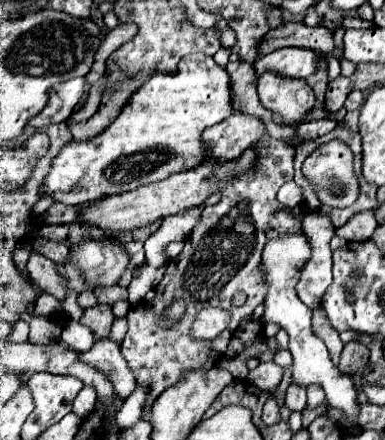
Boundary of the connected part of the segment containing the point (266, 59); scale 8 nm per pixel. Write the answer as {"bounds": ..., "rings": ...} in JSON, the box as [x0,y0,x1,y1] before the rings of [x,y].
{"bounds":[254,48,324,78],"rings":[[[282,48],[274,50],[272,54],[266,54],[254,62],[258,74],[266,70],[274,70],[282,76],[290,78],[308,78],[324,64],[320,62],[320,54],[314,50],[302,50],[302,48]]]}

